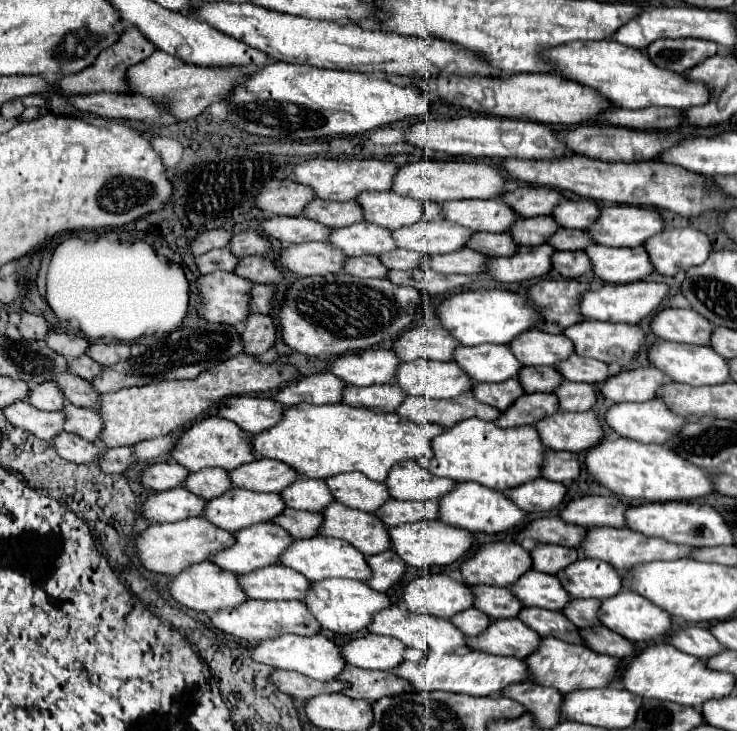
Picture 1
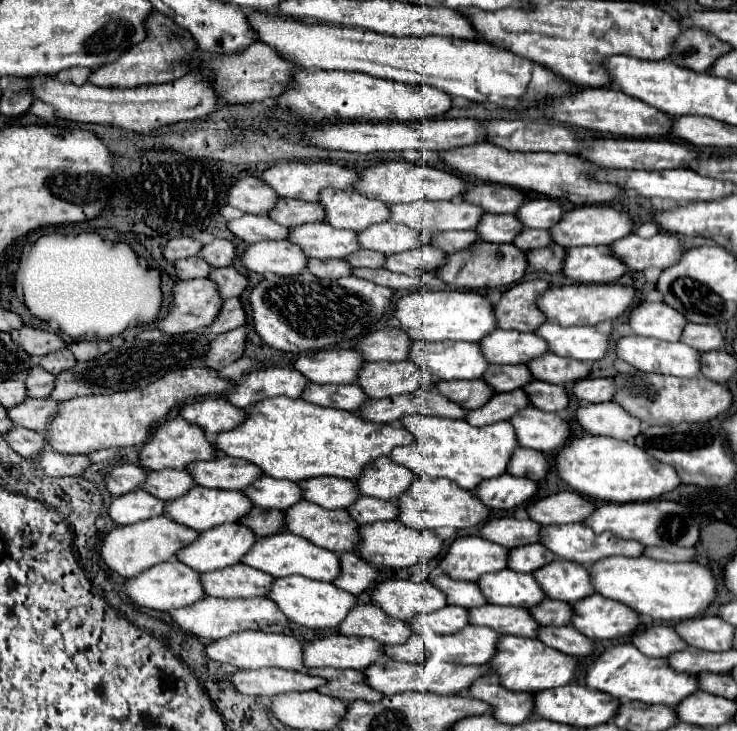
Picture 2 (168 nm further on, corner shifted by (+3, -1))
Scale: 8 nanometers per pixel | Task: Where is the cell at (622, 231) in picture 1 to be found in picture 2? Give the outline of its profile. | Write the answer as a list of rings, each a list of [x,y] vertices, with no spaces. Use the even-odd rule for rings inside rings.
[[[583,205],[563,213],[563,219],[555,223],[555,227],[551,227],[549,231],[551,231],[553,243],[569,249],[577,245],[611,245],[613,241],[629,235],[633,231],[633,223],[629,215],[619,209],[603,207],[603,205]]]

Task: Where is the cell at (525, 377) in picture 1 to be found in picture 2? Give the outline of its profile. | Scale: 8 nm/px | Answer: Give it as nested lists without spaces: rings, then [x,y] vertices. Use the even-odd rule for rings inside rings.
[[[491,365],[491,371],[483,377],[485,383],[491,383],[495,387],[495,393],[513,391],[521,385],[533,381],[533,375],[525,365]]]

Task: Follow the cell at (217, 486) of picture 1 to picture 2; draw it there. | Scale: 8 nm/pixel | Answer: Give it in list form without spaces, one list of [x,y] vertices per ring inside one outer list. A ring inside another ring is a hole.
[[[177,469],[149,471],[147,479],[139,485],[139,489],[159,499],[177,499],[185,495],[191,487],[195,487],[193,477],[187,475],[187,471],[177,471]]]

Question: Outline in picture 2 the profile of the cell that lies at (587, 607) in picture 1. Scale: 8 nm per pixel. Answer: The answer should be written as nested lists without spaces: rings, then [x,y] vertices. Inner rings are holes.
[[[545,599],[545,603],[539,603],[539,607],[531,607],[529,611],[539,625],[569,625],[571,621],[571,605],[563,601]]]

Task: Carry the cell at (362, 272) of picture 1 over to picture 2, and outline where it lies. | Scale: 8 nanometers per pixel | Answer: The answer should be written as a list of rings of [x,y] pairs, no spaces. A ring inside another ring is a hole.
[[[309,259],[307,269],[311,271],[311,275],[317,275],[319,279],[339,279],[339,277],[347,277],[351,275],[351,267],[347,261],[343,259]]]

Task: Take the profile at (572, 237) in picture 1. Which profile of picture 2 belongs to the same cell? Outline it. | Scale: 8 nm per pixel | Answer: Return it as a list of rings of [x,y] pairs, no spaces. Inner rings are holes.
[[[523,229],[511,243],[515,247],[519,247],[521,251],[529,251],[535,247],[551,245],[551,237],[549,237],[547,229]]]

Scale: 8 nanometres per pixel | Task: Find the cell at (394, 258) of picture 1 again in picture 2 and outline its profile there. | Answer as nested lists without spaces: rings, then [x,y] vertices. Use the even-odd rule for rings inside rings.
[[[359,249],[359,251],[351,253],[345,261],[347,261],[351,267],[371,267],[371,269],[377,269],[377,267],[383,267],[385,255],[383,255],[383,253],[377,253],[377,251]]]

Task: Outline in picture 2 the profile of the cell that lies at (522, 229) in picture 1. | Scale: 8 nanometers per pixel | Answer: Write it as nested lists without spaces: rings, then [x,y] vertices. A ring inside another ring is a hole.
[[[485,213],[479,221],[479,227],[475,227],[475,233],[479,235],[479,239],[485,239],[489,243],[511,243],[521,229],[523,225],[515,219],[515,215]]]

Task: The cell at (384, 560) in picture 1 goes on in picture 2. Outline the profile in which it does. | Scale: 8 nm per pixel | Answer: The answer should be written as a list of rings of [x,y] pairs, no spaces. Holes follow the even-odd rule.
[[[351,551],[341,553],[339,563],[341,563],[339,579],[333,579],[333,583],[339,589],[351,591],[353,595],[359,595],[361,591],[365,591],[373,585],[375,577],[377,577],[377,569],[367,565],[367,561],[363,561],[359,555],[355,555]]]

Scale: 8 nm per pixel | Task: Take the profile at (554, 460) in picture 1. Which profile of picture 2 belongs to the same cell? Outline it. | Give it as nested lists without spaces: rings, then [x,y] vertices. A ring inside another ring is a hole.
[[[523,447],[515,449],[515,455],[507,465],[507,473],[515,477],[529,477],[533,481],[543,479],[547,469],[549,469],[549,461],[543,453],[535,449],[523,449]]]

